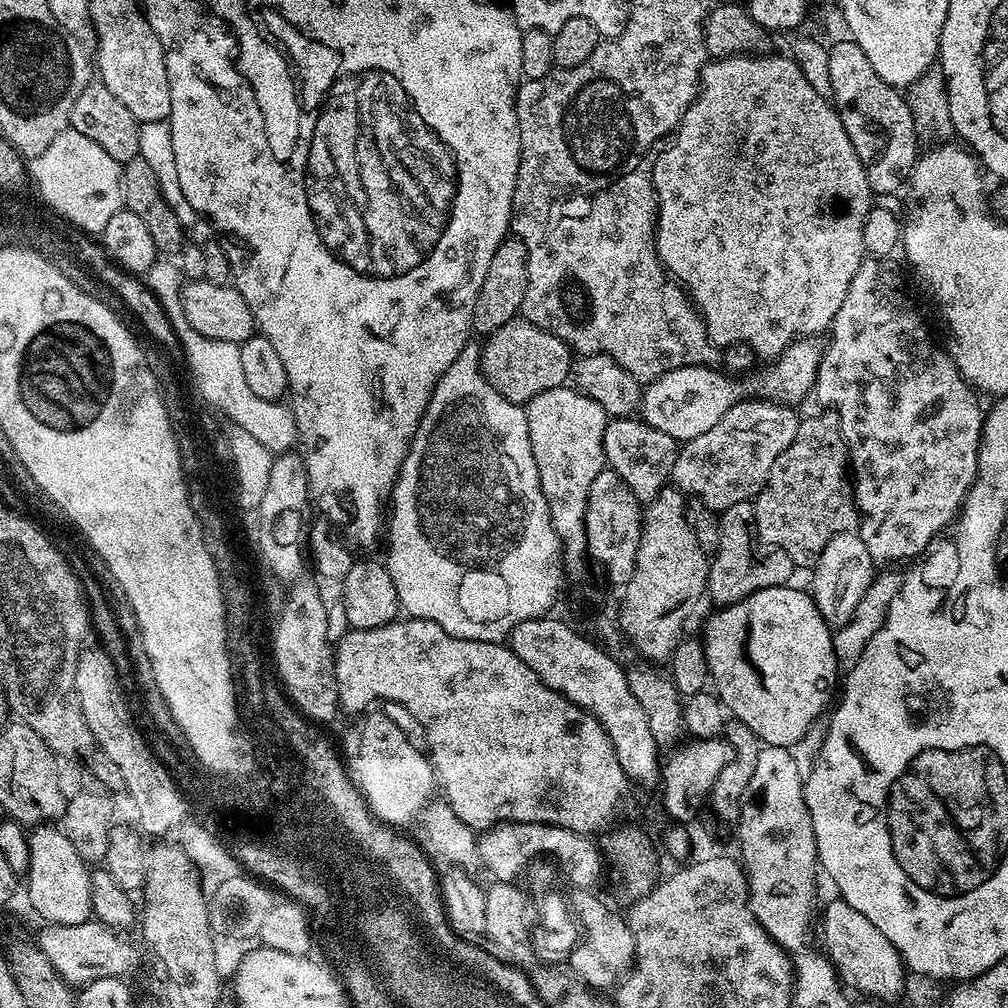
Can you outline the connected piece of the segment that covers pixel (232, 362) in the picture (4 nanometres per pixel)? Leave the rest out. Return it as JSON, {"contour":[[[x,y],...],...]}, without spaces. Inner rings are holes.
{"contour":[[[157,259],[150,266],[146,274],[148,288],[160,300],[160,304],[166,310],[170,322],[174,326],[176,336],[180,340],[183,349],[184,362],[187,375],[192,375],[200,396],[212,408],[217,408],[232,426],[241,428],[249,433],[255,441],[259,442],[270,453],[279,454],[295,449],[298,444],[296,435],[296,423],[291,407],[287,403],[258,398],[254,390],[246,383],[246,377],[242,374],[242,354],[239,344],[234,342],[218,342],[214,338],[206,338],[198,334],[186,322],[182,302],[180,301],[180,289],[182,277],[179,267],[175,263],[167,264],[167,259]]]}

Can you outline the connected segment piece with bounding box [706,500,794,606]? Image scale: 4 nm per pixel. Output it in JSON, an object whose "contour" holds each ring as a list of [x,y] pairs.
{"contour":[[[743,500],[734,502],[734,506],[723,509],[719,513],[720,517],[720,537],[715,552],[711,553],[710,563],[708,565],[708,587],[706,589],[707,599],[713,600],[716,606],[733,604],[758,590],[767,588],[778,588],[789,583],[788,580],[794,571],[792,559],[783,554],[772,554],[776,556],[767,556],[764,552],[756,552],[758,537],[756,535],[756,505],[752,500]]]}

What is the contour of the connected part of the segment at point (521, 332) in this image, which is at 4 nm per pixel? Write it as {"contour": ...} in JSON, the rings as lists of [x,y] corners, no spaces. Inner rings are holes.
{"contour":[[[517,318],[506,322],[498,330],[487,333],[480,349],[480,375],[487,378],[490,386],[502,394],[510,402],[521,406],[527,405],[529,400],[533,400],[538,394],[542,394],[551,388],[562,388],[569,383],[572,375],[572,365],[574,363],[574,353],[566,342],[562,342],[554,334],[539,328],[537,324],[523,318]]]}

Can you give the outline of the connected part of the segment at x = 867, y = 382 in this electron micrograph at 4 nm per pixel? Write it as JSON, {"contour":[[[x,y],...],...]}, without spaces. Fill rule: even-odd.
{"contour":[[[865,258],[858,266],[858,274],[854,274],[854,282],[850,282],[850,290],[846,290],[846,299],[843,300],[838,314],[834,314],[832,319],[830,329],[832,341],[828,345],[826,343],[823,345],[814,385],[814,396],[824,403],[821,405],[831,406],[834,409],[840,423],[840,433],[848,446],[852,494],[856,501],[856,509],[860,511],[858,533],[876,566],[896,566],[899,560],[912,562],[923,557],[931,549],[932,541],[956,519],[972,485],[972,479],[976,476],[976,454],[980,448],[980,431],[984,428],[985,417],[982,408],[980,412],[979,398],[981,397],[977,395],[972,385],[962,378],[962,374],[954,366],[947,351],[941,345],[939,348],[932,341],[932,336],[928,333],[919,310],[912,305],[912,300],[904,289],[904,280],[900,277],[899,270],[887,263],[890,262],[884,258]]]}

